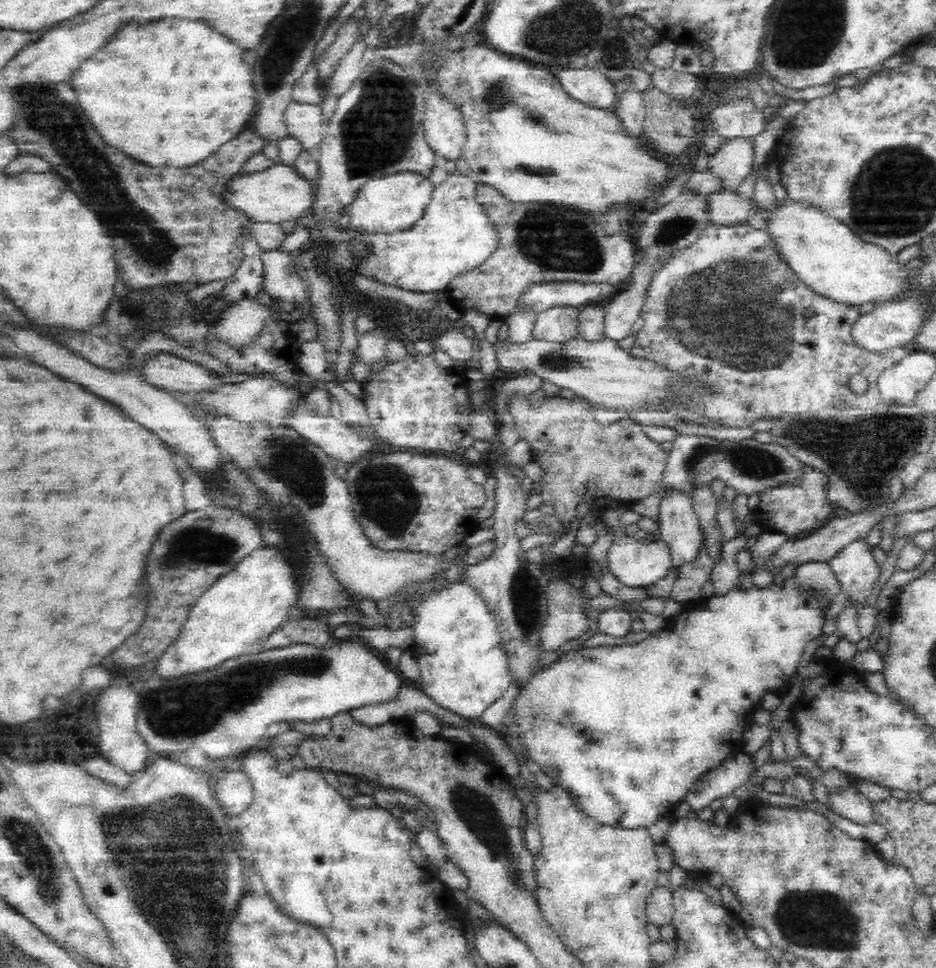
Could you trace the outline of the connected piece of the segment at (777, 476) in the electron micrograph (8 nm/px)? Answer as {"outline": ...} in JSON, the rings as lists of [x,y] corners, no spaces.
{"outline":[[[678,435],[670,438],[672,450],[666,455],[667,462],[663,474],[666,483],[674,483],[684,487],[690,496],[692,482],[708,482],[719,479],[722,482],[732,482],[738,487],[738,495],[760,494],[764,489],[774,486],[804,486],[808,472],[819,471],[825,478],[821,482],[824,492],[830,490],[830,476],[828,471],[815,468],[812,463],[800,459],[786,444],[773,441],[760,442],[755,439],[742,439],[740,441],[716,440],[706,436]]]}

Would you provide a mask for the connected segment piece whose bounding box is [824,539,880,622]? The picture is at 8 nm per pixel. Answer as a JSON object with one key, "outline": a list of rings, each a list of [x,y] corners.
{"outline":[[[861,540],[847,544],[833,557],[824,560],[840,583],[840,590],[844,600],[851,605],[856,622],[862,622],[862,616],[872,610],[874,594],[880,588],[880,566],[875,561],[868,543],[862,544]]]}

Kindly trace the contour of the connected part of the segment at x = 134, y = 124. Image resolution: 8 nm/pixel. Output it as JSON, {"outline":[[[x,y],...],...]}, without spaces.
{"outline":[[[166,17],[154,26],[126,30],[118,42],[108,44],[98,52],[98,58],[86,62],[72,88],[88,118],[110,146],[122,148],[150,166],[194,166],[244,132],[254,114],[250,110],[254,106],[254,90],[248,86],[248,66],[240,52],[242,48],[236,42],[202,21]]]}

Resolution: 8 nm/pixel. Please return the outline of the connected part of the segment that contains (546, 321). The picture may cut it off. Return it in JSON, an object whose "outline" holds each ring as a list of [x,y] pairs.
{"outline":[[[552,306],[538,314],[533,336],[538,339],[562,342],[574,336],[578,310],[568,306]]]}

